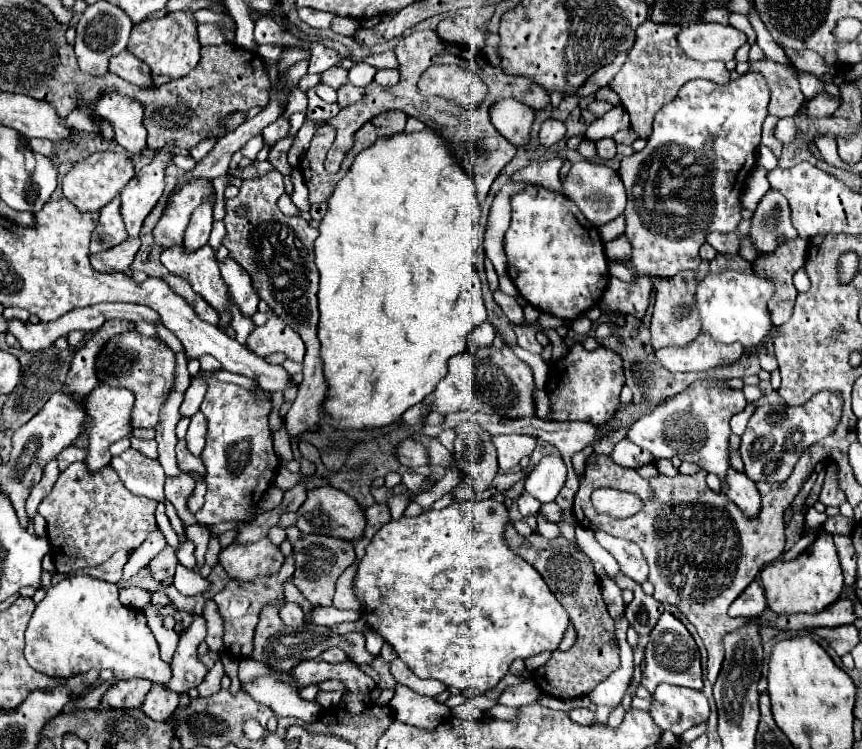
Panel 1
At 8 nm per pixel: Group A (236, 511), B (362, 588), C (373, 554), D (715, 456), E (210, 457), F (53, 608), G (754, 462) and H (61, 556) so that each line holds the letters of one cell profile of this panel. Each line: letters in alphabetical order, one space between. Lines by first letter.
A E
B C
D
F
G
H

